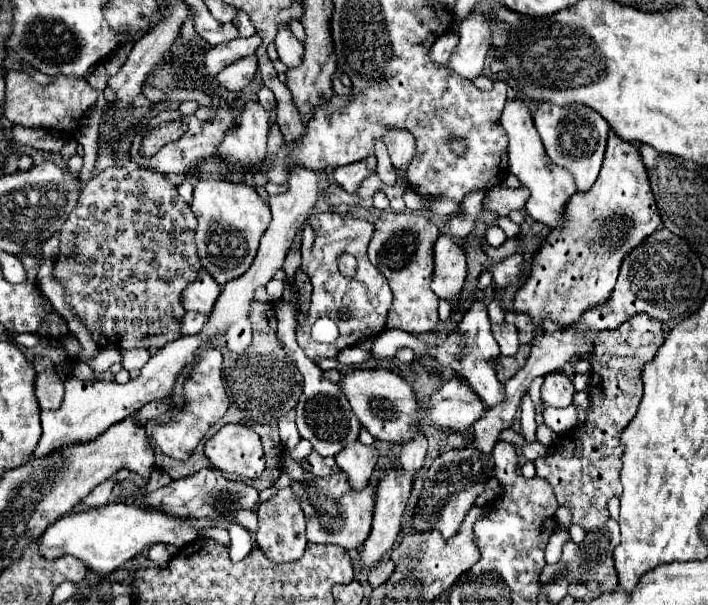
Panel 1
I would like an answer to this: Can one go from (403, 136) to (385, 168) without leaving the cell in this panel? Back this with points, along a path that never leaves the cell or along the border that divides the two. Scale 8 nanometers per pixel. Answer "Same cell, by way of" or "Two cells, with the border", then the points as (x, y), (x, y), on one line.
Two cells, with the border (383, 138), (383, 142), (384, 145), (386, 145), (386, 149), (388, 155), (390, 156), (392, 165), (396, 170), (397, 181)

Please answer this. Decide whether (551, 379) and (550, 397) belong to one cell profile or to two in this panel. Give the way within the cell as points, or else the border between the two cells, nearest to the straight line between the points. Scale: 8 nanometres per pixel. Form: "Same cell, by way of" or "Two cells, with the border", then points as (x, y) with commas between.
Same cell, by way of (551, 388)

